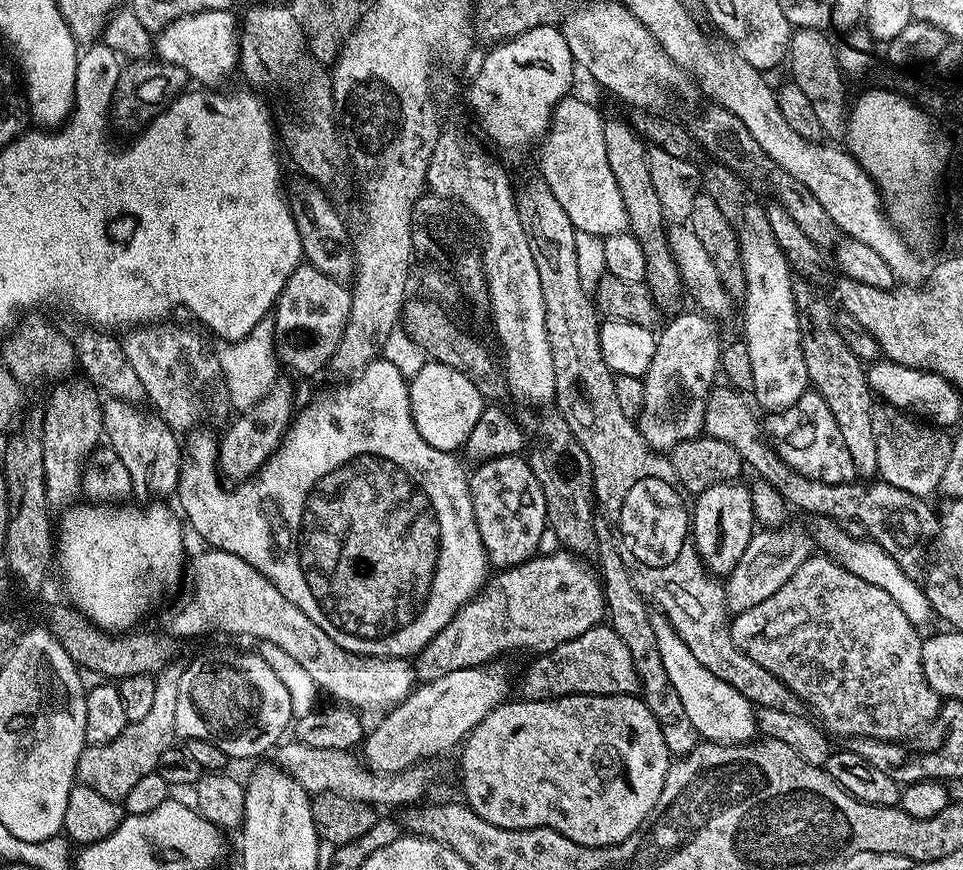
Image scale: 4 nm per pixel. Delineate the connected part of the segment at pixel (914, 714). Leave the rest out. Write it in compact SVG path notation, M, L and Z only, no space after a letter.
M814 554L809 560L802 562L802 566L798 566L798 570L794 570L794 578L790 578L790 582L786 582L786 586L782 586L778 590L778 594L770 594L770 598L766 598L766 602L758 602L758 606L754 606L750 610L735 613L730 624L730 631L738 650L742 650L742 654L746 654L751 660L758 662L758 666L762 666L762 670L774 674L774 678L782 681L796 695L796 699L800 701L801 705L805 709L809 708L807 711L819 721L825 733L831 734L833 737L836 735L862 740L904 742L902 740L914 735L920 727L923 729L925 726L931 725L932 719L940 712L942 697L928 685L924 677L926 644L925 641L920 641L920 636L916 633L919 632L917 627L906 618L906 614L902 614L898 602L894 602L894 598L890 598L890 594L886 594L886 590L882 590L878 586L870 586L870 582L862 582L862 578L858 578L858 574L850 574L850 570L843 568L838 561L831 560L830 557L823 554Z

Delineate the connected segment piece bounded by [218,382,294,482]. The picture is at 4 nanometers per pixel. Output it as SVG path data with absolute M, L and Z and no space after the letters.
M283 382L273 384L271 390L249 412L235 418L236 421L233 419L227 425L229 428L224 440L222 436L219 441L218 468L227 479L229 476L230 479L236 480L235 482L244 482L255 476L268 458L276 453L280 441L284 439L284 433L294 419L291 386Z

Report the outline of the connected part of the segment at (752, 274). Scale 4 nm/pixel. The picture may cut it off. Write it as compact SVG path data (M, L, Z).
M749 207L743 217L744 229L739 229L739 242L742 266L745 268L746 292L742 301L744 307L744 336L742 342L748 348L750 354L750 366L754 370L754 386L751 395L756 396L755 403L768 411L768 414L784 412L798 398L802 398L809 391L808 371L806 370L806 358L802 354L802 334L800 323L796 313L796 290L794 287L794 273L788 264L784 252L778 246L774 234L770 230L770 222L766 218L764 208Z

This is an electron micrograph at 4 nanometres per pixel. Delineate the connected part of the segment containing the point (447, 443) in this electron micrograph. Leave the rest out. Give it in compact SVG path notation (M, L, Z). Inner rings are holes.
M426 362L422 370L418 370L418 374L411 377L408 393L418 434L422 434L422 438L430 442L430 446L443 452L455 453L463 449L464 443L470 438L470 430L474 430L474 422L478 422L486 406L484 397L478 394L474 382L470 382L466 374L435 362Z

